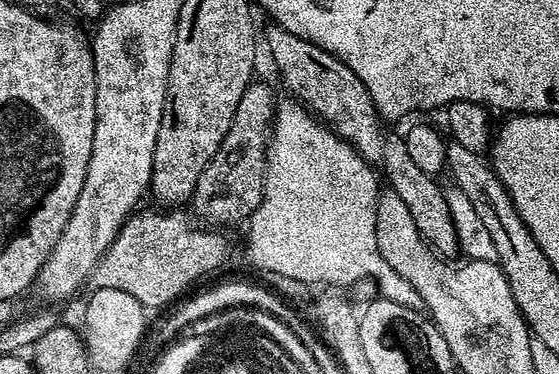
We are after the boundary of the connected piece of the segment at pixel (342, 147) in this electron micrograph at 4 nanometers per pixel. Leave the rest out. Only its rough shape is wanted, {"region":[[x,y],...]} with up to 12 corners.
{"region":[[300,100],[276,106],[250,263],[313,287],[377,280],[378,174]]}

